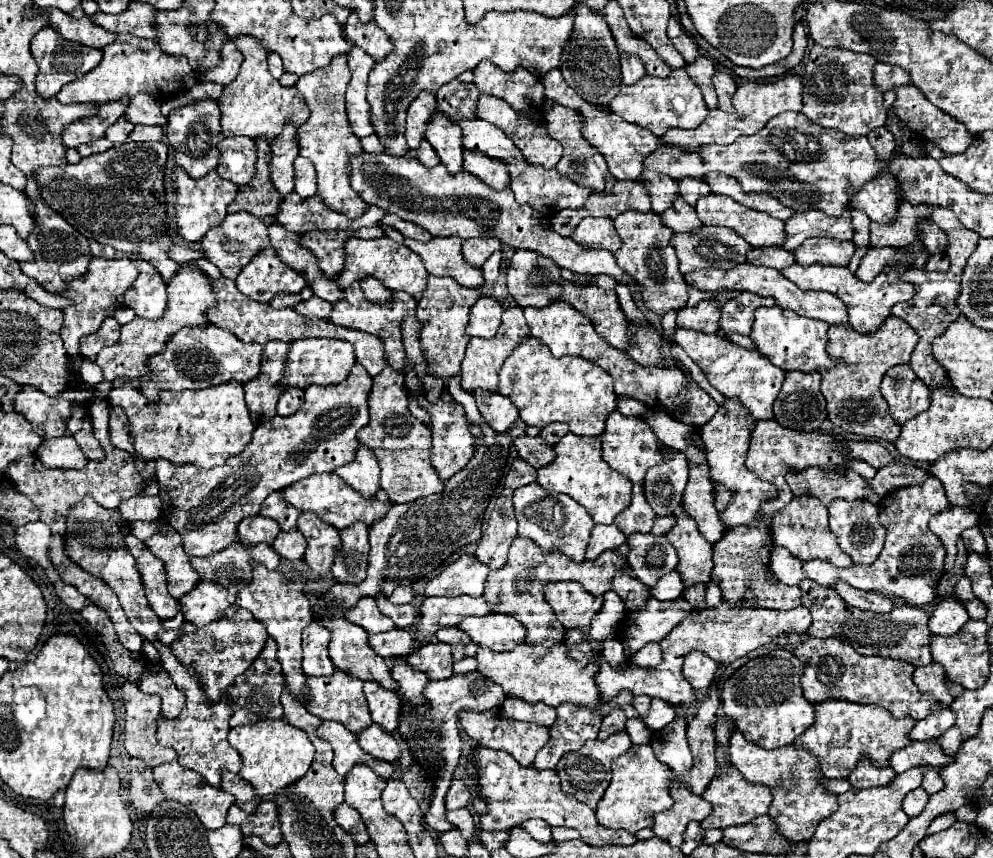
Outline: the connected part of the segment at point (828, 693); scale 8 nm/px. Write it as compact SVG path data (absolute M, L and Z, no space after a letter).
M808 638L802 642L794 656L804 662L804 672L800 676L800 684L804 690L804 696L818 704L828 698L842 698L856 704L876 704L884 710L888 710L896 718L912 716L914 720L922 720L930 716L934 710L942 708L942 704L928 692L922 692L914 680L914 668L908 662L892 660L892 658L880 658L880 656L862 656L852 646L842 644L836 638Z

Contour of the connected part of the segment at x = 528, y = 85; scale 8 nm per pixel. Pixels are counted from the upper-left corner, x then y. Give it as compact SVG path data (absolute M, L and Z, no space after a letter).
M482 60L474 70L474 84L480 92L490 92L492 96L506 100L520 114L540 116L538 112L544 102L544 86L524 68L504 72L498 66L492 66L492 62Z

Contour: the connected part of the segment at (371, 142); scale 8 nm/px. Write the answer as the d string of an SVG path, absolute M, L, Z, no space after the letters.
M366 136L366 138L360 138L360 146L362 146L364 152L372 152L372 154L384 152L384 146L382 146L382 142L378 140L378 136Z

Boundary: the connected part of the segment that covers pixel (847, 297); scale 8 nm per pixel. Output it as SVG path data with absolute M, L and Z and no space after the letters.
M792 264L790 268L782 270L782 274L798 284L800 288L810 288L810 290L826 290L832 292L834 296L838 296L840 300L844 300L846 308L848 308L848 322L850 326L860 332L860 334L874 334L884 320L890 316L890 310L894 304L898 302L908 302L914 296L914 286L900 280L900 272L906 272L908 266L898 264L894 268L888 268L886 272L880 272L880 276L876 276L872 282L860 282L848 268L836 268L836 266L800 266L800 264Z

